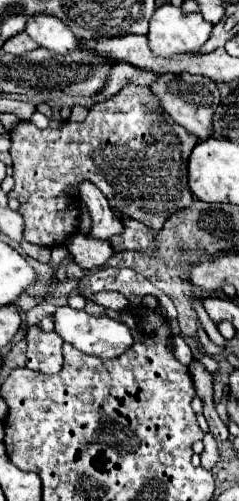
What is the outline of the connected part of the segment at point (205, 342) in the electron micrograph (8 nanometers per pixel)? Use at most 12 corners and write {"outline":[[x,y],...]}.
{"outline":[[197,321],[199,344],[212,357],[220,354],[223,347],[215,345]]}

